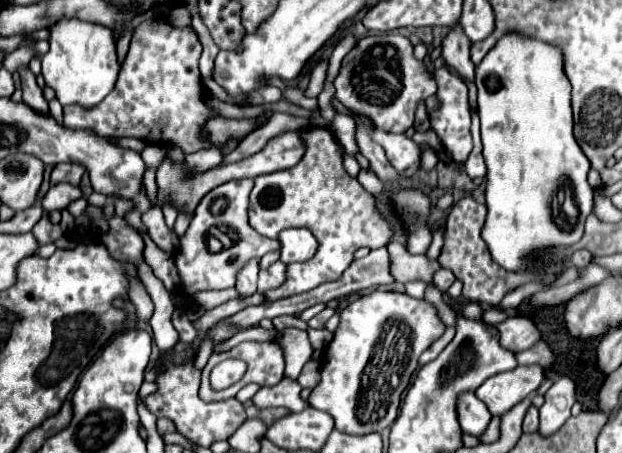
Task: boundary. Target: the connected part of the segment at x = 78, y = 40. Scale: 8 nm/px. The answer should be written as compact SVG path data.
M63 16L49 26L49 52L41 56L43 78L51 86L63 106L81 104L85 108L97 106L113 88L119 74L117 44L111 28L83 22L79 18Z

